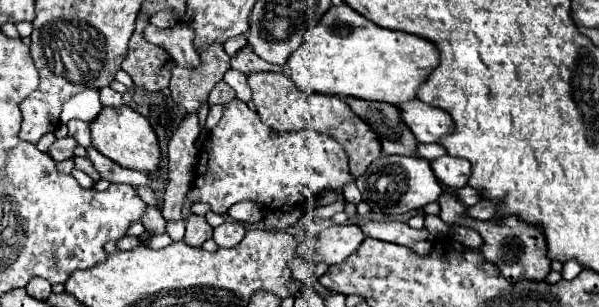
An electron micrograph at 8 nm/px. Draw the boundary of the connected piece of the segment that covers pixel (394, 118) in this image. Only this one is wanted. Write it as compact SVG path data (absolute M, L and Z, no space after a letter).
M342 96L342 100L356 116L366 120L366 124L374 128L384 154L416 156L418 140L414 140L414 134L402 122L398 106L372 100L354 100L352 96Z

